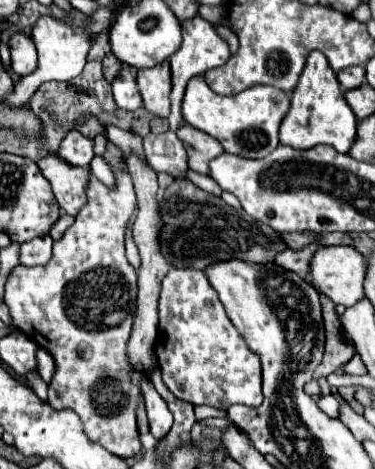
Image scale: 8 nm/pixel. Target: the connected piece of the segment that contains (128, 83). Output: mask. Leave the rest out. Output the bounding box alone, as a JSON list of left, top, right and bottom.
[113,65,143,111]

